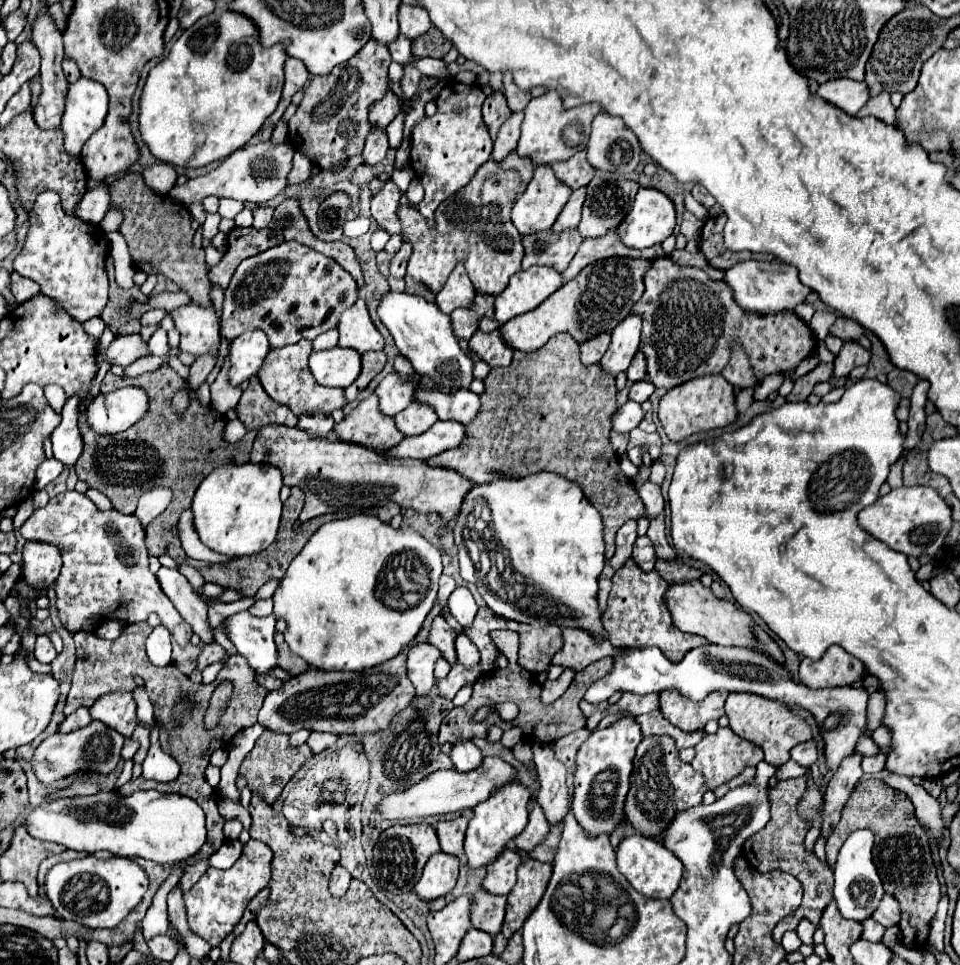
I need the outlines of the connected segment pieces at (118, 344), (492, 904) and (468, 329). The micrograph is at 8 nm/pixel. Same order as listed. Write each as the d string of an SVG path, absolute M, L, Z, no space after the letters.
M126 335L126 337L118 337L112 341L110 349L108 349L108 359L112 365L130 365L140 357L150 355L146 341L142 341L140 335Z
M478 891L476 895L472 895L472 907L470 907L472 927L490 935L500 933L504 921L504 907L506 897L488 897L488 893Z
M476 295L474 305L468 309L454 309L450 313L450 323L452 323L452 331L456 333L458 339L470 339L476 331L478 331L478 321L484 317L486 309L490 307L488 299L494 297L484 297L484 295Z

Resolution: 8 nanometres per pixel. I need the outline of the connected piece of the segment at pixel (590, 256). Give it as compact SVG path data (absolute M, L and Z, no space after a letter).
M616 231L606 233L604 237L596 237L596 239L584 239L578 253L574 255L574 259L570 261L568 269L562 271L564 283L574 279L586 265L596 263L600 259L608 259L608 257L642 257L642 259L652 259L652 257L662 257L664 251L660 245L654 245L652 249L642 249L642 251L632 251L624 245L620 245L620 241L616 241Z

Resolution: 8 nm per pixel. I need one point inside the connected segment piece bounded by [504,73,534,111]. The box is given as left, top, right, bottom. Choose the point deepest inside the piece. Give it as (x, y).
(517, 99)

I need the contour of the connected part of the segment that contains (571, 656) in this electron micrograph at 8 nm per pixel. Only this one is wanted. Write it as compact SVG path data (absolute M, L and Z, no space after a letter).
M564 627L562 633L564 633L564 647L560 653L556 653L552 663L564 669L572 669L578 673L586 669L590 663L616 653L616 649L608 641L594 643L592 637L588 637L588 633L584 633L582 629Z

